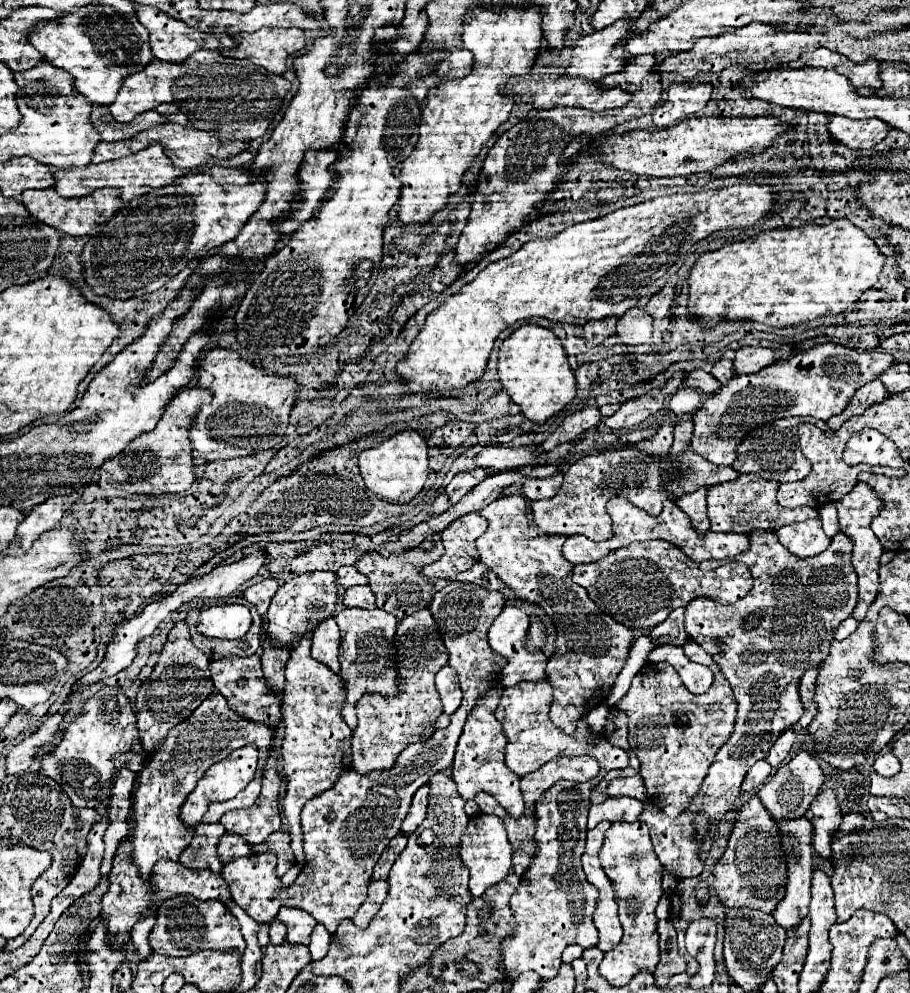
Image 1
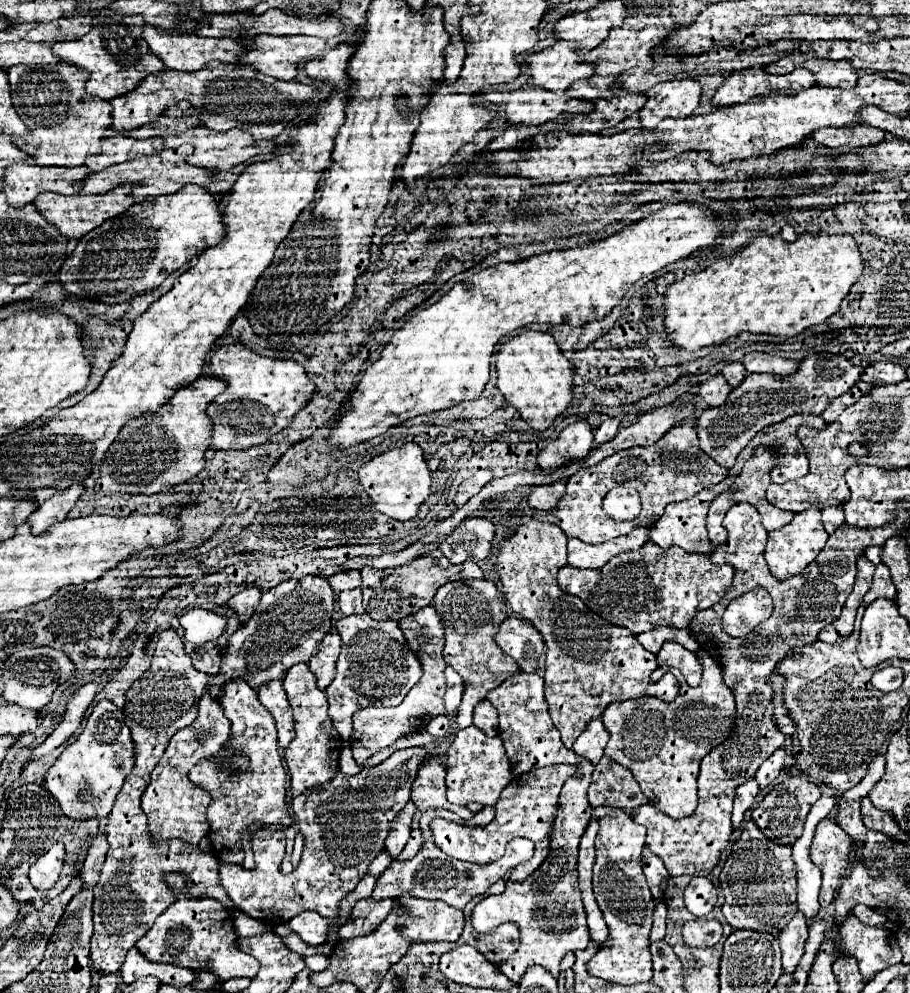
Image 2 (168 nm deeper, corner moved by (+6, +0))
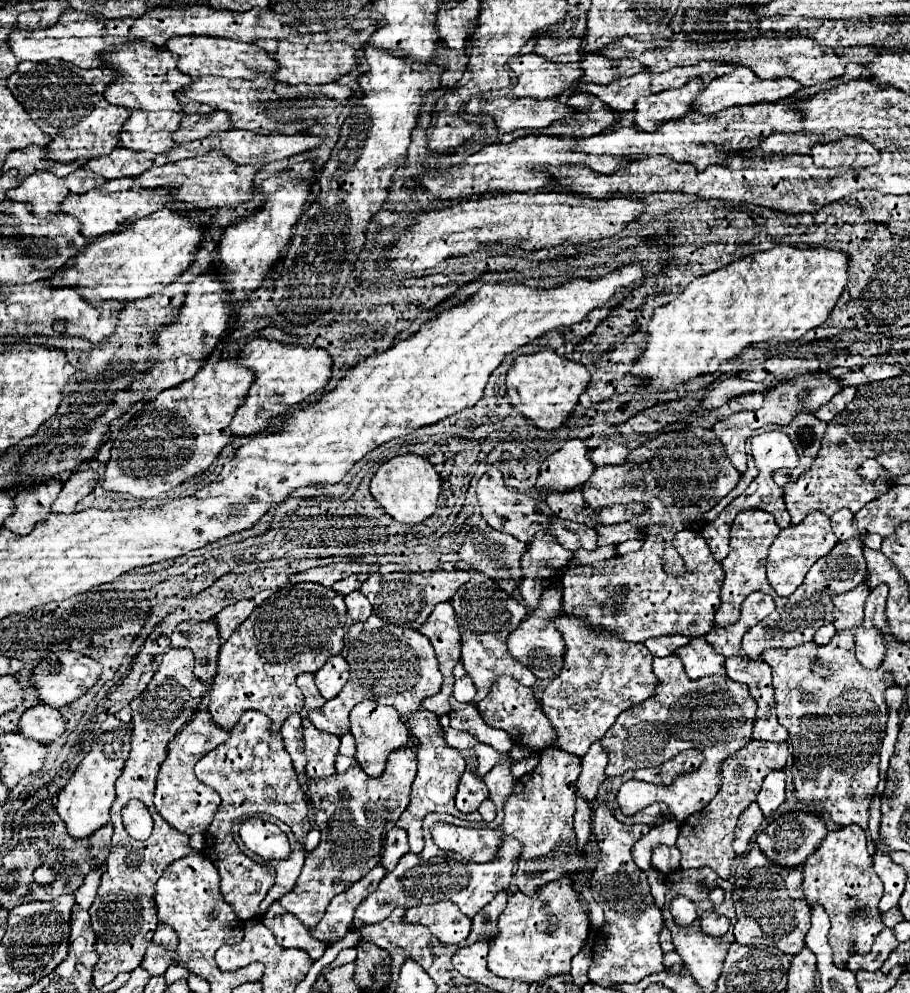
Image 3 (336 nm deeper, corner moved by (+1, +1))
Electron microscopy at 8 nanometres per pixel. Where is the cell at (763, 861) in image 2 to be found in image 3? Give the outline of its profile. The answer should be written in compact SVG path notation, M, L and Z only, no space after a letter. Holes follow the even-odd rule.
M754 843L734 869L734 909L738 923L734 925L736 943L740 945L774 945L784 953L798 953L810 929L810 905L804 899L802 867L784 867L772 863Z

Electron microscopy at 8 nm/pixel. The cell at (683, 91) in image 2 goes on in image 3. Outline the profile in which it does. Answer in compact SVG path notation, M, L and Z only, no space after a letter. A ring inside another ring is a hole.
M690 79L680 89L668 89L668 91L660 91L656 95L638 99L634 107L636 111L634 123L642 131L656 131L658 127L662 127L662 123L670 119L680 119L692 113L694 111L692 103L700 87L702 85L698 79Z

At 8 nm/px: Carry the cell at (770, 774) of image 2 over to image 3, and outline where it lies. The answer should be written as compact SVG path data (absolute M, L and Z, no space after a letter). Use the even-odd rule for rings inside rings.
M778 769L778 771L770 771L762 783L762 789L758 791L758 805L760 809L764 811L764 817L774 813L780 803L784 801L784 771Z

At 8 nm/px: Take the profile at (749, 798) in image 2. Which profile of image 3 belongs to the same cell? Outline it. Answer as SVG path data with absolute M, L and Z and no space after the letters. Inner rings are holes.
M752 801L742 811L742 815L738 819L738 825L736 825L736 837L734 837L734 851L738 855L742 855L748 849L754 833L760 831L762 819L764 819L764 815L762 815L762 809L758 809L758 801Z

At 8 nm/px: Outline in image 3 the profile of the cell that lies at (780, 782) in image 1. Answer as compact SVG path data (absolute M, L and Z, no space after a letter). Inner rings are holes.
M790 811L780 815L778 819L770 821L766 829L756 833L756 843L762 847L762 851L780 865L786 867L794 867L794 865L802 865L806 861L806 857L810 855L810 851L814 851L814 847L818 847L820 839L826 835L826 825L824 819L812 811Z

